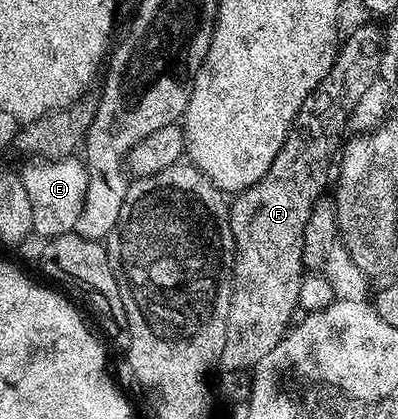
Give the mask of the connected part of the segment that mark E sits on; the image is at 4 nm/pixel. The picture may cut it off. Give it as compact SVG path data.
M35 158L26 168L21 168L22 185L28 189L28 201L32 201L33 234L42 235L43 240L54 239L57 235L69 235L74 230L76 221L82 212L86 190L88 189L88 172L81 158L40 159Z

